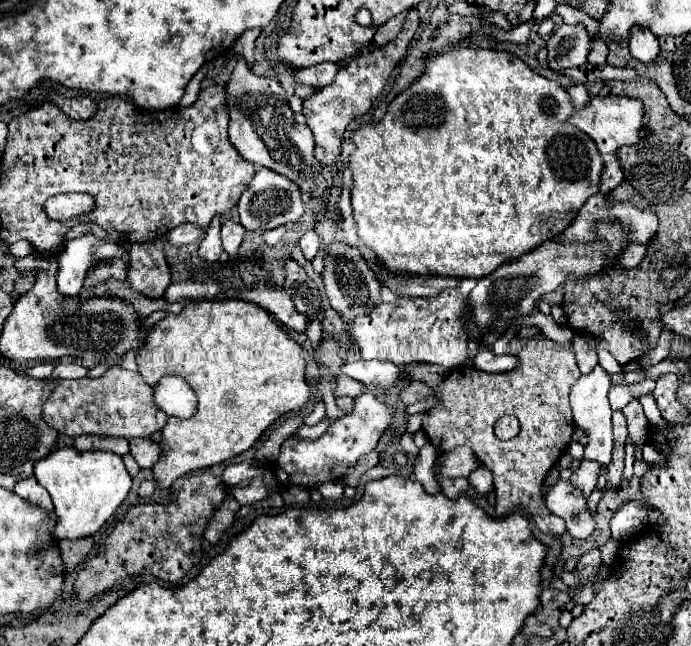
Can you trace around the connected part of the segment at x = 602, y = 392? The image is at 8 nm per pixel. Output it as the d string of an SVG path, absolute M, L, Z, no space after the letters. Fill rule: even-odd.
M594 367L592 373L582 375L570 389L570 407L574 415L574 425L584 429L588 433L588 445L584 459L586 461L598 461L602 465L608 465L612 461L612 409L608 405L608 387L610 387L610 375L602 367Z

